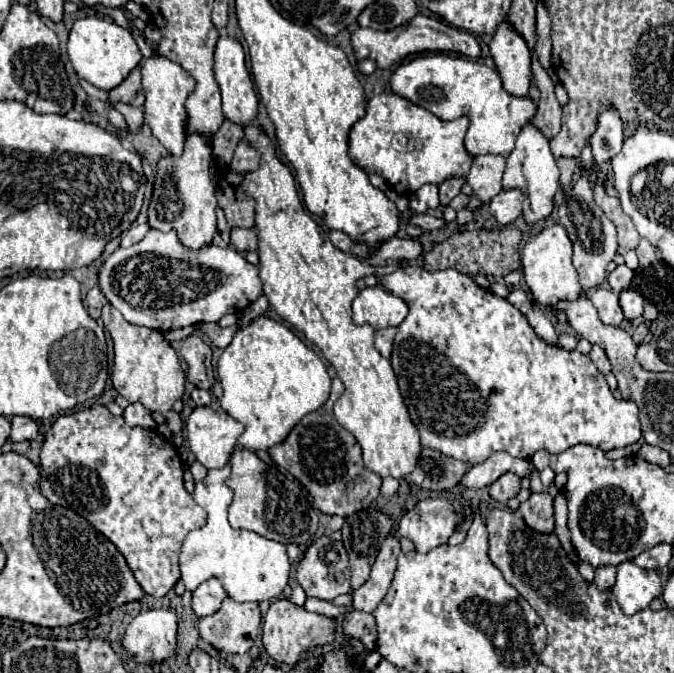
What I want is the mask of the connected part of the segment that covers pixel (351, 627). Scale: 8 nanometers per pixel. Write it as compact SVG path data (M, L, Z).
M354 610L350 614L344 616L344 634L346 636L356 636L362 640L362 644L366 646L366 652L372 652L376 646L376 622L374 616L368 612L360 612Z

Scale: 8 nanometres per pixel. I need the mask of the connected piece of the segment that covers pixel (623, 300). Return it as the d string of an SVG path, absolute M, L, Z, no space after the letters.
M624 290L620 294L620 306L622 306L622 312L624 312L626 320L634 320L634 318L642 316L644 298L642 298L642 294L638 294L634 290Z

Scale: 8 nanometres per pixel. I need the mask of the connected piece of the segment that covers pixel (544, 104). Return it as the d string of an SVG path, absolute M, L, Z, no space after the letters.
M532 54L532 74L534 74L534 82L538 86L538 90L542 92L540 102L538 102L538 112L534 116L534 126L548 138L552 140L562 126L562 108L556 100L554 94L554 84L550 80L550 76L546 74L546 70L540 66L538 58Z

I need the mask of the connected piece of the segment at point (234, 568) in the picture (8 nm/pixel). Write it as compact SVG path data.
M224 466L218 470L210 470L204 480L196 482L194 500L208 512L208 518L202 528L188 534L182 542L182 582L188 592L194 592L204 580L218 578L228 596L236 602L262 602L278 598L290 576L290 560L286 556L286 548L284 544L268 540L256 532L234 530L228 524L228 506L232 502L232 490L224 486L228 474L230 466Z

